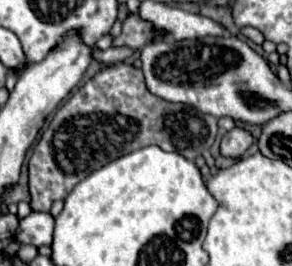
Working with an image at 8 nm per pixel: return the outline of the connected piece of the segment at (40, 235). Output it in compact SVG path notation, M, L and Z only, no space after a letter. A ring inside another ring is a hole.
M32 211L26 219L20 221L16 229L16 241L22 245L52 245L52 231L54 231L54 217L50 213Z

